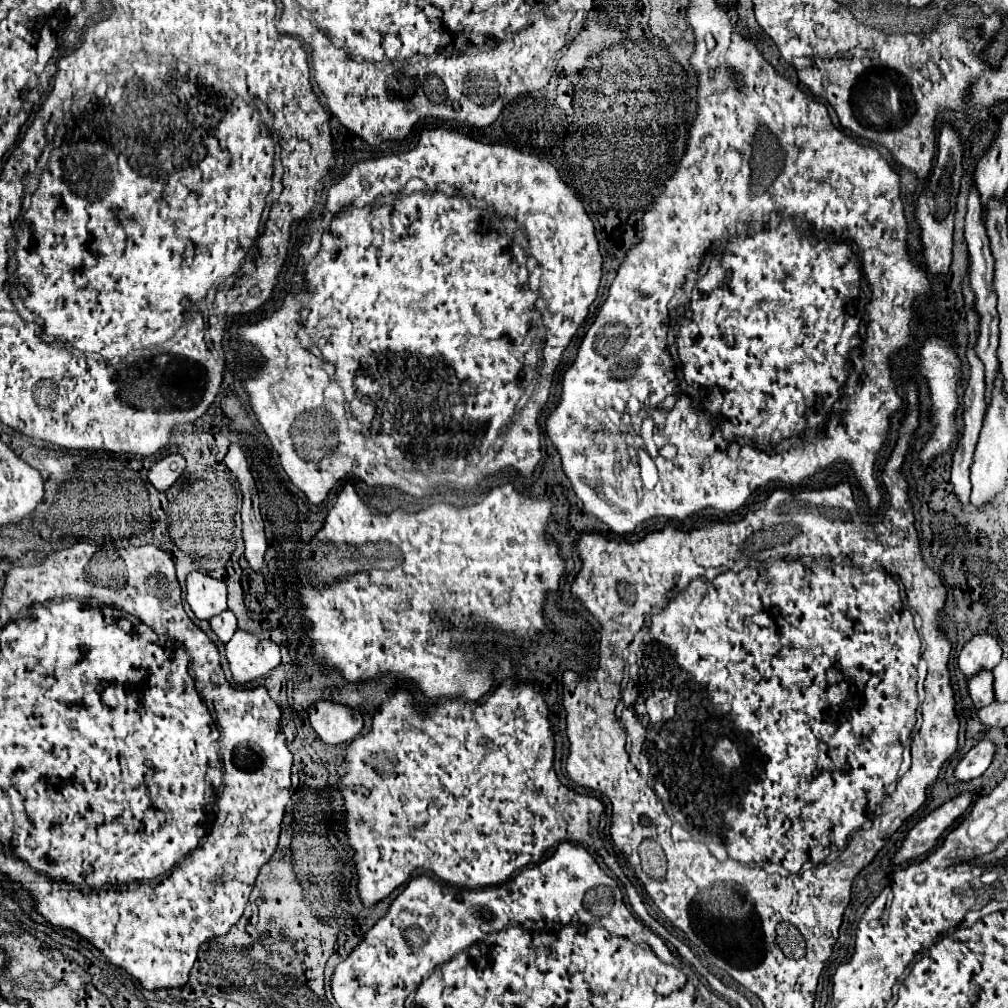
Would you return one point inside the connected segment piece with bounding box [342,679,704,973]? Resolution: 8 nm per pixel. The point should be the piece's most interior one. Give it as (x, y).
(467, 792)

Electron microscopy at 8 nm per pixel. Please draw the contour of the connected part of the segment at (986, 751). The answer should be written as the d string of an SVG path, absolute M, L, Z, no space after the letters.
M986 739L980 741L978 745L974 745L964 755L964 759L956 765L956 769L954 769L956 779L960 779L960 781L972 781L972 779L980 777L988 769L988 765L992 763L994 751L996 751L994 743L990 743Z

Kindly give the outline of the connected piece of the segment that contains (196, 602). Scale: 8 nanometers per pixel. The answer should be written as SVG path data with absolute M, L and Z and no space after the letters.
M194 571L186 577L186 601L196 619L210 621L226 609L226 585L206 573Z

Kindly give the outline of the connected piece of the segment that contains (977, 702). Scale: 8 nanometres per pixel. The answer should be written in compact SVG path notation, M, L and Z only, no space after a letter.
M978 673L978 677L968 681L968 693L976 709L982 709L994 701L992 683L994 683L992 673Z

